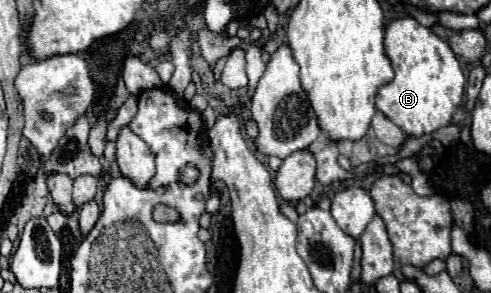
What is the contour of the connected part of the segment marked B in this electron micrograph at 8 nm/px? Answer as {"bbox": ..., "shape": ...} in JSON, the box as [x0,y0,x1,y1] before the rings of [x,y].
{"bbox":[376,16,466,136],"shape":[[[412,16],[396,18],[386,28],[386,54],[394,68],[394,78],[376,94],[376,108],[398,124],[408,136],[432,134],[448,126],[452,114],[462,104],[466,78],[450,44],[438,38],[430,28],[416,22]]]}

